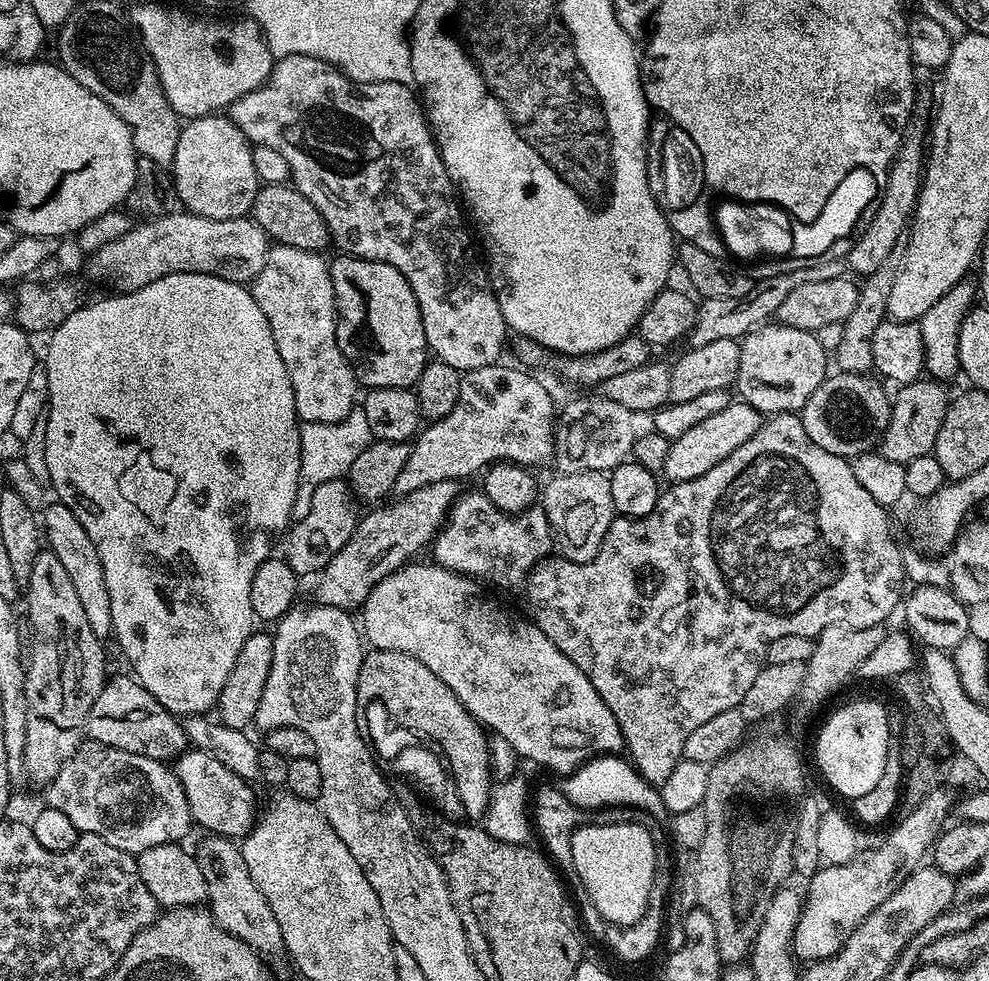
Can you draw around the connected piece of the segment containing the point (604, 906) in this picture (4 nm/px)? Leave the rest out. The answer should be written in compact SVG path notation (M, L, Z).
M581 823L572 835L570 854L571 871L580 879L593 910L609 920L609 925L625 928L646 914L654 881L656 844L642 825L619 823Z

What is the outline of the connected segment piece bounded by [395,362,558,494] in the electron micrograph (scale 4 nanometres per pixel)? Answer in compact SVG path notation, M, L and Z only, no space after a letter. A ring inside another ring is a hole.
M504 363L482 366L461 375L454 410L446 418L431 421L415 437L410 458L406 458L402 474L398 474L397 493L413 492L430 482L460 482L463 476L472 476L497 462L533 466L540 456L553 451L558 408L552 405L547 386L535 380L531 371Z

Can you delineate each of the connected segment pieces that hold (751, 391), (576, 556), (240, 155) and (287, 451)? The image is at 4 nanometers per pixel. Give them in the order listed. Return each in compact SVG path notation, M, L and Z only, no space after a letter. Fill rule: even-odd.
M765 322L743 337L739 346L735 395L737 392L743 403L754 406L754 410L768 418L780 412L799 413L830 372L829 353L822 350L815 332L794 330L779 322Z
M582 470L581 472L556 474L553 477L553 480L545 488L543 485L542 507L552 527L555 547L558 552L560 548L559 555L563 559L573 560L575 564L588 563L598 554L603 538L606 537L606 530L610 530L614 519L614 498L610 498L609 473Z
M224 114L189 119L180 129L170 171L176 199L187 211L202 218L225 220L248 216L262 186L254 168L253 145Z
M170 274L166 278L158 278L158 282L150 282L150 286L142 286L137 292L112 295L116 296L108 296L105 300L93 299L84 307L74 310L74 314L70 314L70 318L66 318L66 322L51 329L50 335L47 337L47 339L49 338L48 357L45 360L43 357L42 360L42 367L49 380L46 419L42 424L42 432L44 428L44 468L48 471L49 480L47 483L50 488L50 483L52 483L52 488L56 491L55 499L69 507L74 512L74 517L78 518L78 521L82 522L82 526L85 527L89 545L94 549L97 561L102 566L104 585L110 593L112 636L120 643L120 648L124 651L129 666L133 668L131 671L134 673L135 679L139 680L141 686L150 694L154 694L154 698L158 698L158 702L162 702L162 706L166 706L166 710L170 710L174 715L181 718L199 716L207 713L209 711L207 708L212 710L217 707L217 700L222 694L222 688L226 685L226 680L230 678L230 670L234 669L234 664L238 659L238 650L242 650L242 642L246 642L246 638L251 636L254 631L254 617L250 606L250 582L254 582L254 570L258 570L258 566L262 566L262 562L273 555L272 539L276 535L279 537L293 519L292 507L295 495L298 493L301 425L294 406L294 386L290 382L290 374L286 374L282 354L278 354L278 346L274 346L274 334L270 334L270 322L266 322L266 314L262 314L258 302L254 302L251 291L245 285L235 284L226 278L218 278L210 274Z

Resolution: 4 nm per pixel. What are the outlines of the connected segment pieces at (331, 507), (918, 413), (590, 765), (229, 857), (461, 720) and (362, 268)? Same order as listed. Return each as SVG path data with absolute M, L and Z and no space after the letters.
M344 478L325 482L314 491L310 512L301 520L295 521L283 537L282 558L288 563L290 570L296 572L297 577L311 577L320 573L326 562L330 562L330 558L334 558L334 554L338 554L338 550L342 550L342 546L350 542L350 534L354 534L358 519L358 511L352 505L352 500L354 501L354 493Z
M921 378L913 384L906 384L895 389L891 397L892 409L890 422L880 439L878 450L890 462L905 465L914 462L914 458L929 455L935 449L938 430L942 430L942 418L946 418L946 410L950 403L950 395L943 383L931 378Z
M605 754L581 764L575 771L563 777L562 782L559 781L558 787L561 793L580 810L604 806L640 807L647 810L648 814L652 814L661 824L667 823L670 813L662 802L659 789L655 785L646 783L629 761L624 762L620 758L623 757Z
M211 834L203 837L200 844L199 859L204 867L204 877L208 883L207 903L217 924L230 936L246 942L260 955L261 960L285 959L284 939L278 927L278 918L274 918L274 910L270 910L270 902L266 902L266 894L258 890L254 878L250 878L250 870L246 870L246 858L242 858L240 845L235 839Z
M371 649L365 655L360 673L358 674L357 701L361 705L371 700L381 700L384 703L383 711L389 716L404 720L404 724L416 724L416 728L424 728L424 732L432 732L440 744L444 744L444 752L448 752L448 760L452 760L452 768L456 768L456 784L460 784L460 796L464 796L464 804L468 804L468 817L480 818L488 811L488 797L494 787L489 756L489 733L485 731L479 720L458 702L452 690L440 678L432 673L418 658L400 651L386 651L384 649Z
M347 254L337 255L337 260L331 261L332 285L334 286L334 298L336 299L336 337L338 338L338 346L342 350L342 354L351 364L357 381L365 389L373 388L412 388L417 378L422 374L425 364L430 359L430 349L426 342L426 330L422 326L422 314L418 302L414 298L414 290L410 286L410 282L406 282L406 278L398 270L394 270L394 266L390 266L386 262L378 262L377 260L363 260L357 256L349 256Z

